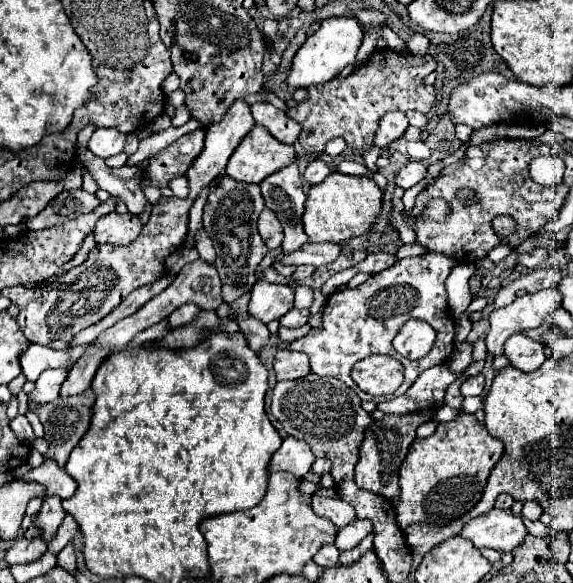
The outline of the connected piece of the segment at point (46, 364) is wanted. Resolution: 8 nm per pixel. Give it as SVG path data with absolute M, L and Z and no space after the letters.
M30 345L28 351L20 357L22 373L28 377L28 381L36 381L42 371L56 369L56 367L72 367L78 357L88 349L90 345L80 345L74 349L50 349L42 345Z

